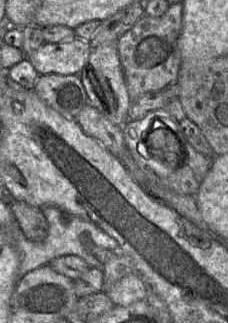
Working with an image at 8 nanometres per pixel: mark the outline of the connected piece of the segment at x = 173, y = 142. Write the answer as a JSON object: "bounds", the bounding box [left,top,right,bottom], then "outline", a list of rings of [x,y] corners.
{"bounds":[146,128,184,167],"outline":[[[168,128],[151,131],[146,145],[152,155],[165,160],[171,167],[182,163],[184,150],[178,137]]]}

